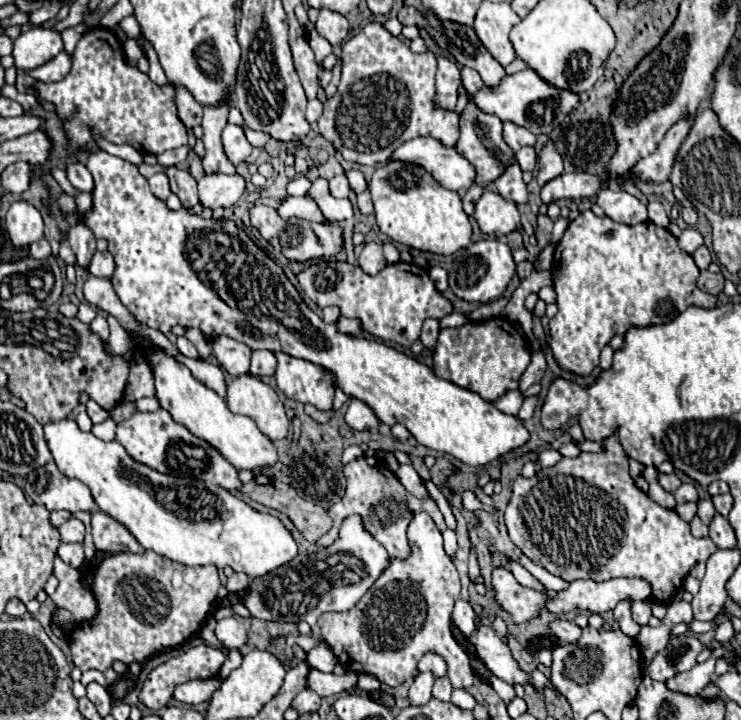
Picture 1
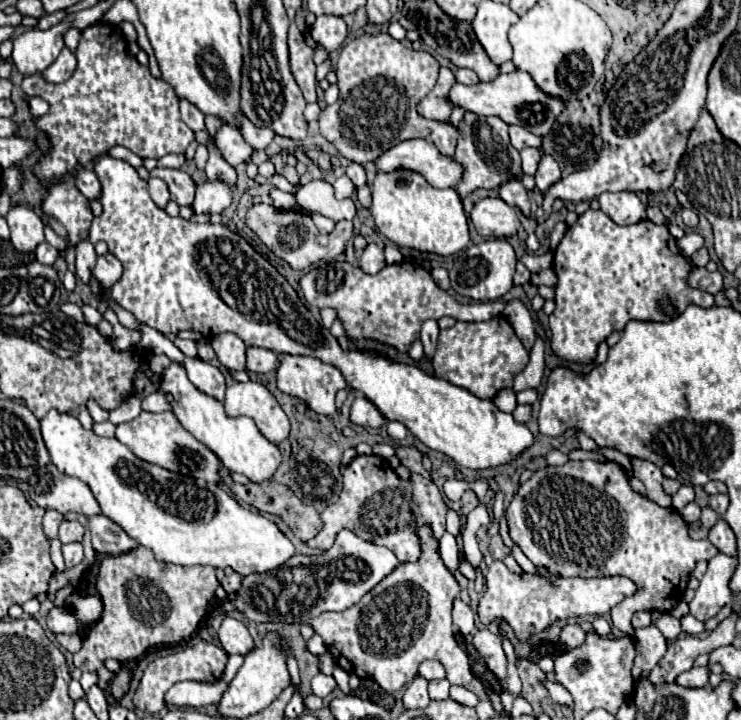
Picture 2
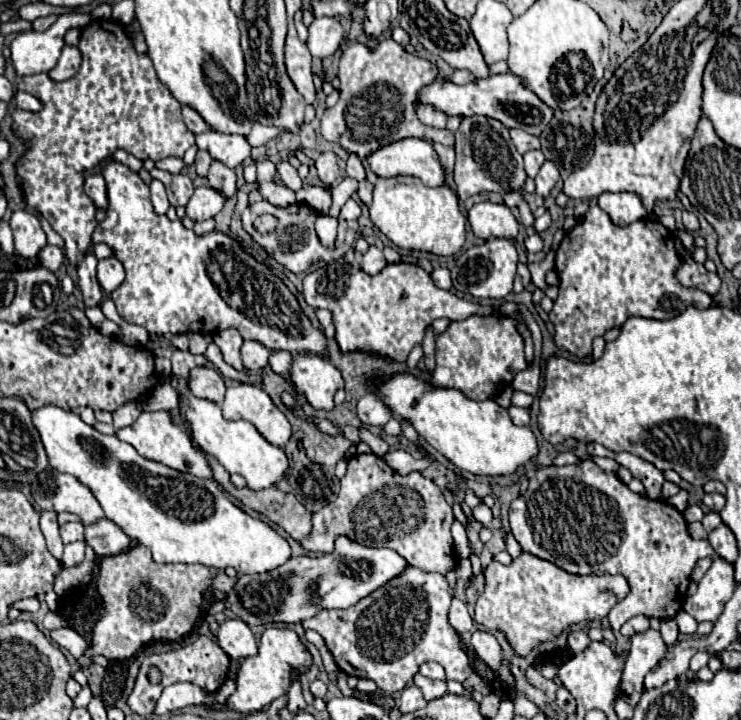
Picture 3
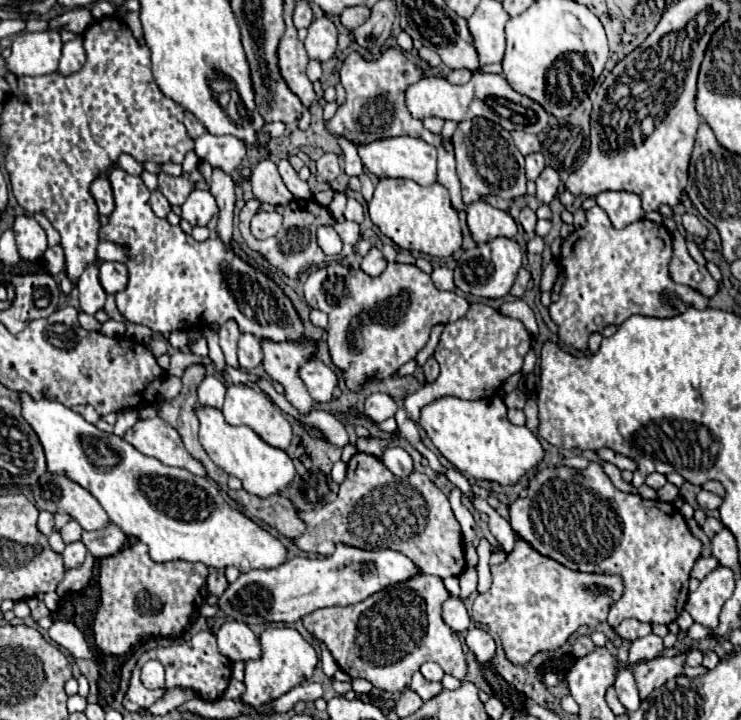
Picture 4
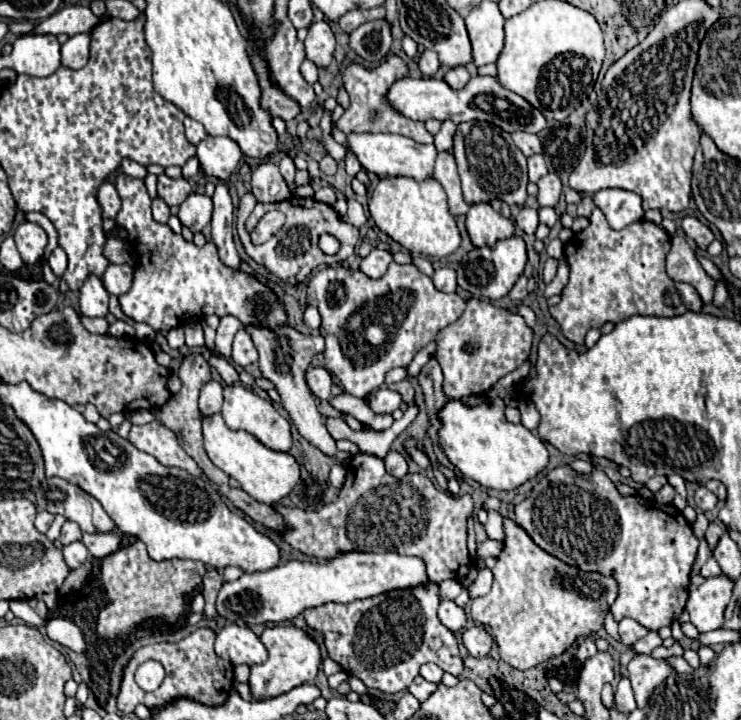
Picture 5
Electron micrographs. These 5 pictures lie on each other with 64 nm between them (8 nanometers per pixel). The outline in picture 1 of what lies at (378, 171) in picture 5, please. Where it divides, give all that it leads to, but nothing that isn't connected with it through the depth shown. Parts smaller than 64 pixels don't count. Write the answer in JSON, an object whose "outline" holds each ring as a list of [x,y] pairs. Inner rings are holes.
{"outline":[[[430,136],[404,142],[392,158],[422,166],[442,186],[454,192],[470,190],[476,184],[476,168],[472,168],[472,162],[464,160],[456,148],[444,148],[440,140],[432,140]]]}

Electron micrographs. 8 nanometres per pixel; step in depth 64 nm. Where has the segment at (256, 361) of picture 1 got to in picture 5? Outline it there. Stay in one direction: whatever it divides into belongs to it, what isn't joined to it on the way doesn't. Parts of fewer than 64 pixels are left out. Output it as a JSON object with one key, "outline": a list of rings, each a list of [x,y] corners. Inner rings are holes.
{"outline":[[[242,328],[238,330],[234,344],[232,344],[232,360],[238,366],[248,366],[256,362],[256,346],[252,344],[252,336]]]}

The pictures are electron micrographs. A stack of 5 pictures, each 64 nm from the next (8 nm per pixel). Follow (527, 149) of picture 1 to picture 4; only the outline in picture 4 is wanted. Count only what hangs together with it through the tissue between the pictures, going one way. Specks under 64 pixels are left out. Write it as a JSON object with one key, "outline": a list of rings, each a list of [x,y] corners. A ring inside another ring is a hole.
{"outline":[[[532,152],[526,156],[526,178],[528,180],[536,180],[540,176],[540,172],[544,170],[544,156],[540,152]]]}

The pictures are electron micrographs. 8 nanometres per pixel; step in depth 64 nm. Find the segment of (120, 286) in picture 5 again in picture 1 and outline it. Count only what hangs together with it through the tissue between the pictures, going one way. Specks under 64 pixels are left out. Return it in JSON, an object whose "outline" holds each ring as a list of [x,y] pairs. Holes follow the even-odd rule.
{"outline":[[[94,252],[94,256],[90,258],[88,264],[88,272],[92,272],[94,276],[112,276],[114,272],[114,260],[110,252]]]}

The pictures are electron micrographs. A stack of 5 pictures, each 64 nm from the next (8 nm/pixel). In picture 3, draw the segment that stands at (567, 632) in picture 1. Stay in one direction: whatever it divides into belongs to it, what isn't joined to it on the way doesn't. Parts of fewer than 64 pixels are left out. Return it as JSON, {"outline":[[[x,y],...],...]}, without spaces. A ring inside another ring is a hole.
{"outline":[[[572,630],[568,634],[568,646],[570,646],[573,654],[582,652],[588,646],[588,642],[590,642],[590,638],[588,638],[588,634],[584,630]]]}

